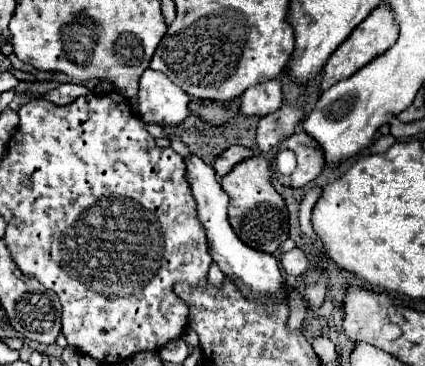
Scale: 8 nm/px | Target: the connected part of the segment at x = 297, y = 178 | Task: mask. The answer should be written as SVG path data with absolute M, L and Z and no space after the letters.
M300 131L300 133L294 133L292 137L284 139L280 143L280 151L282 149L294 151L296 159L298 159L296 171L290 177L278 177L278 181L282 185L300 189L300 187L308 185L310 181L314 181L322 173L322 169L324 169L324 153L316 145L316 141L312 141L312 137L308 137L308 133Z

